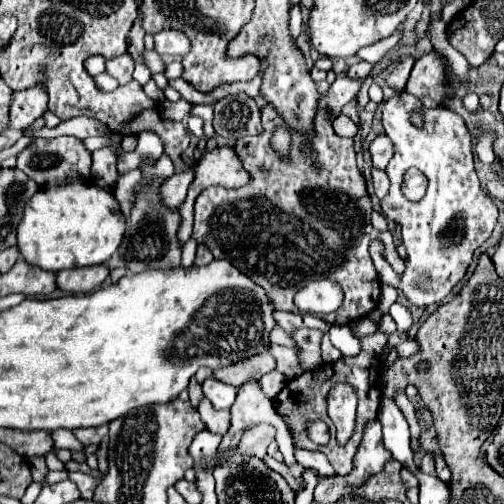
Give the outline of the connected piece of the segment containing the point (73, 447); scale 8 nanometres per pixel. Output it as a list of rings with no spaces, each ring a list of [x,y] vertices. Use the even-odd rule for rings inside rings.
[[[58,429],[56,431],[56,439],[54,439],[56,447],[62,447],[62,449],[70,449],[70,451],[84,451],[84,445],[72,435],[72,431],[68,429]]]

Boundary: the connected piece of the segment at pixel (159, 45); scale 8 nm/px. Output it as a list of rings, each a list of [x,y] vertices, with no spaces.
[[[164,29],[162,33],[154,35],[156,51],[170,53],[170,55],[186,55],[190,49],[190,39],[176,29]]]

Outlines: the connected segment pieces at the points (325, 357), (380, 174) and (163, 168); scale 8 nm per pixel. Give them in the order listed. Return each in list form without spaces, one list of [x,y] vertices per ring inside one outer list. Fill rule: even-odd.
[[[324,334],[322,338],[321,356],[324,363],[336,362],[342,357],[340,351],[331,344],[328,334]]]
[[[372,167],[372,185],[374,185],[376,197],[386,197],[388,185],[390,185],[386,171],[382,171],[382,169],[378,169],[378,167]]]
[[[164,153],[158,161],[156,161],[156,165],[152,165],[152,167],[144,167],[144,175],[154,175],[154,177],[172,177],[174,175],[174,163],[172,163],[172,159]]]

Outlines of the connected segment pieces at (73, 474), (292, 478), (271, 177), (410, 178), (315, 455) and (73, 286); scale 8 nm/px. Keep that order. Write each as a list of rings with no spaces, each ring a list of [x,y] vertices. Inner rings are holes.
[[[68,471],[68,477],[78,485],[78,489],[80,489],[80,493],[82,493],[84,499],[92,499],[94,489],[96,489],[96,481],[90,475],[78,473],[78,471]]]
[[[266,455],[264,461],[266,461],[266,465],[268,465],[270,469],[274,469],[274,471],[278,471],[282,477],[286,477],[286,481],[288,481],[288,485],[292,485],[292,489],[296,489],[296,485],[302,481],[302,477],[300,477],[302,467],[300,467],[298,463],[292,465],[292,467],[286,467],[286,465],[282,465],[282,463],[276,463],[270,455]]]
[[[338,77],[328,95],[322,97],[318,103],[318,117],[316,123],[316,137],[312,139],[314,155],[312,159],[320,161],[320,171],[312,165],[312,159],[306,159],[300,155],[300,137],[292,135],[290,151],[286,157],[282,157],[272,147],[272,135],[278,125],[286,125],[282,119],[278,119],[278,113],[272,109],[272,105],[262,107],[262,125],[264,133],[254,137],[242,137],[236,141],[236,149],[240,155],[240,161],[244,169],[252,175],[250,185],[244,185],[240,189],[224,189],[224,187],[210,187],[204,193],[198,195],[194,205],[194,237],[198,243],[206,245],[216,259],[226,259],[234,267],[238,267],[242,273],[246,273],[250,279],[254,279],[258,285],[270,293],[270,299],[274,301],[278,311],[294,311],[294,295],[300,291],[300,287],[308,285],[314,279],[332,279],[340,283],[344,289],[344,307],[340,307],[332,321],[338,325],[350,325],[368,313],[372,313],[380,303],[380,281],[378,273],[372,265],[372,259],[368,255],[368,245],[372,239],[380,239],[386,245],[386,259],[394,261],[394,269],[398,275],[404,273],[404,261],[396,251],[394,239],[390,231],[376,231],[370,223],[372,213],[372,201],[366,191],[364,177],[356,165],[356,153],[354,153],[354,141],[340,137],[334,133],[334,119],[340,115],[340,107],[350,103],[356,93],[362,87],[364,79],[348,79]]]
[[[416,168],[410,169],[406,172],[406,177],[404,177],[402,191],[404,191],[406,197],[412,199],[412,201],[420,199],[422,193],[426,191],[426,177],[422,177],[422,173]]]
[[[294,445],[294,457],[296,457],[296,461],[298,461],[300,465],[318,469],[318,473],[320,473],[320,475],[334,475],[332,465],[330,465],[330,463],[328,463],[328,459],[326,459],[322,453],[318,453],[318,451],[300,449],[300,447],[296,447],[296,445]]]
[[[106,263],[92,267],[72,267],[64,269],[56,275],[58,287],[68,293],[88,293],[102,285],[102,281],[110,275],[110,267]]]

